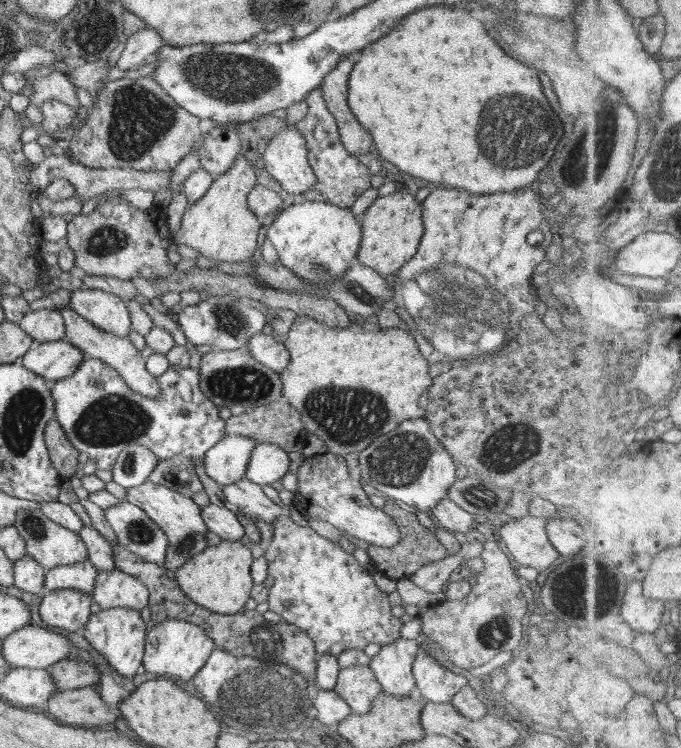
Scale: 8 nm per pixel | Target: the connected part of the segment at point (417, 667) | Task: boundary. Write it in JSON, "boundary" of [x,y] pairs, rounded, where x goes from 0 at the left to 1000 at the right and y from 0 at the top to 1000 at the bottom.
{"boundary":[[[620,861],[611,873],[606,885],[606,902],[609,906],[611,925],[623,933],[624,939],[661,940],[667,928],[680,917],[687,908],[656,893],[652,885],[637,880],[640,870],[631,862]]]}

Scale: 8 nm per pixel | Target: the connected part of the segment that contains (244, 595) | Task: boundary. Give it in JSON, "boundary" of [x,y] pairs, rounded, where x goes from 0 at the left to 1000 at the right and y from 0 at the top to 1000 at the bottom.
{"boundary":[[[326,723],[276,747],[257,762],[257,770],[270,794],[297,813],[317,821],[344,822],[360,814],[372,783],[369,735],[354,723]]]}

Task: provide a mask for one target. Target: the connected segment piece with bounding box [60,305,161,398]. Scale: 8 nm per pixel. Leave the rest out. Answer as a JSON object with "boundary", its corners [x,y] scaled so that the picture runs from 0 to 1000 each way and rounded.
{"boundary":[[[95,408],[88,417],[94,426],[97,455],[113,463],[128,479],[142,479],[164,489],[185,509],[185,513],[201,525],[220,532],[231,531],[236,525],[231,504],[214,493],[214,481],[206,475],[206,469],[194,461],[188,449],[178,451],[172,447],[147,441],[125,425],[120,425],[112,416],[107,416],[103,408]]]}

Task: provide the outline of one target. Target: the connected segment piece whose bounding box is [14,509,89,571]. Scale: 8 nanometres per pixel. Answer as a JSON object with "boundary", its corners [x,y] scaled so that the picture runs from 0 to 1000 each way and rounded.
{"boundary":[[[31,680],[23,687],[21,703],[37,725],[38,741],[54,749],[68,763],[85,755],[107,755],[131,746],[116,714],[76,698],[59,680]]]}

